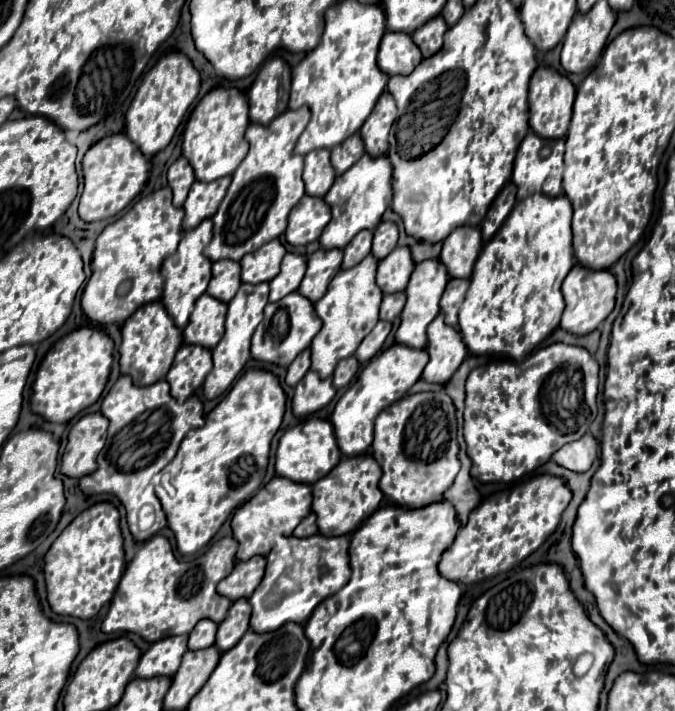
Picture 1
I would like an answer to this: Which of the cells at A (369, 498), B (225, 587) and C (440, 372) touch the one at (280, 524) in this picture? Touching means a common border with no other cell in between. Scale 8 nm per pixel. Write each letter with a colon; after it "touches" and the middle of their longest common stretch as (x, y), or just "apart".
A: touches (312, 497)
B: touches (251, 557)
C: apart

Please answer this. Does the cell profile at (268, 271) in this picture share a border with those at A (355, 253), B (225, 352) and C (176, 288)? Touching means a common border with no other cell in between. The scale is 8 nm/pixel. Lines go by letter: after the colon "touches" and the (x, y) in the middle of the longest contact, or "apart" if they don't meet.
A: apart
B: touches (256, 283)
C: apart

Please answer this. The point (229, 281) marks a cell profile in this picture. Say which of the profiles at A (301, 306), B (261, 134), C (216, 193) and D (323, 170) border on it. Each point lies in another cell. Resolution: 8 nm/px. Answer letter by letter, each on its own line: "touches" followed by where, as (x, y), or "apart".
A: apart
B: touches (227, 259)
C: apart
D: apart

